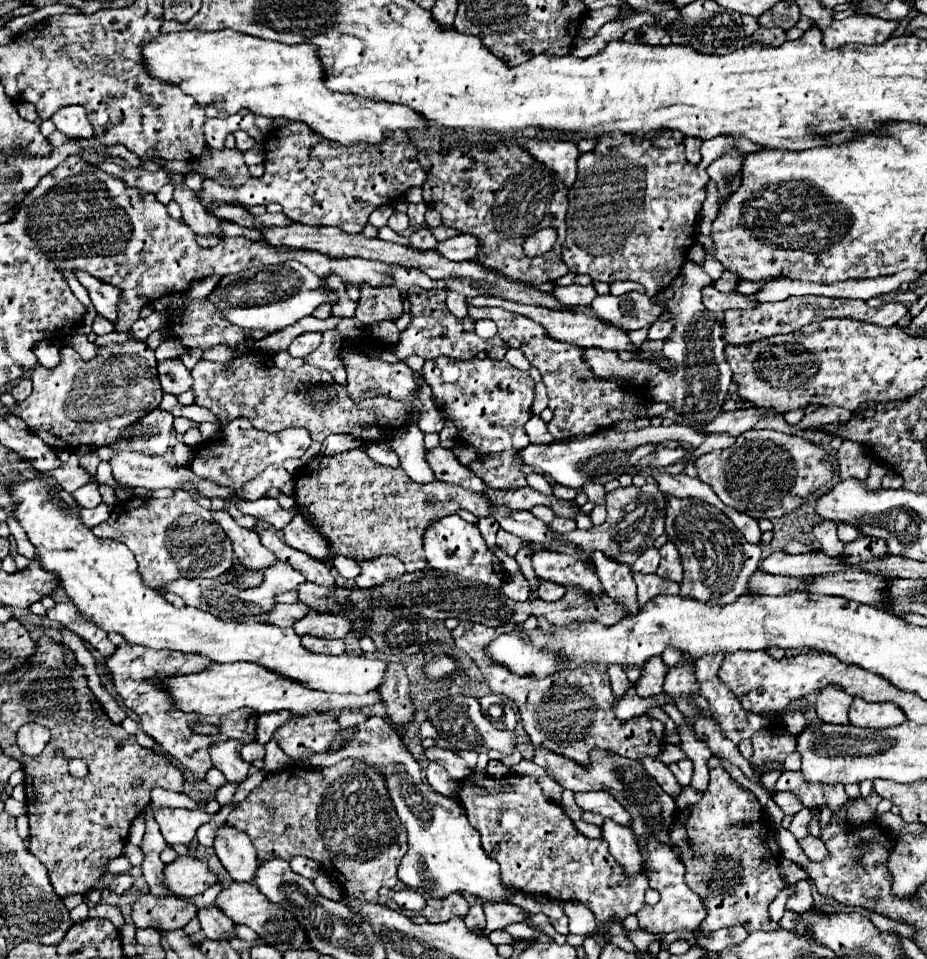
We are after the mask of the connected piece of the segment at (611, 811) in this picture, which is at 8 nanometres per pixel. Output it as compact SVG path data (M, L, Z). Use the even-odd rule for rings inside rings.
M590 791L590 793L574 793L576 805L584 811L594 811L602 817L608 817L620 825L628 823L628 813L624 811L624 807L612 797L608 795L608 791Z

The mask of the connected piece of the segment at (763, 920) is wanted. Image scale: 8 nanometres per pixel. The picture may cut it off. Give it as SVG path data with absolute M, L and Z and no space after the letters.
M722 767L712 769L710 785L700 803L676 811L674 825L670 829L670 843L678 851L680 861L686 867L686 875L684 875L686 885L694 893L698 893L706 905L708 915L700 925L700 931L718 931L722 927L732 927L732 925L742 925L748 931L778 929L778 923L774 923L768 915L768 905L786 887L786 883L780 877L778 865L782 861L782 853L776 845L774 835L776 831L772 823L764 819L764 811L758 799L748 791L740 789L738 783Z

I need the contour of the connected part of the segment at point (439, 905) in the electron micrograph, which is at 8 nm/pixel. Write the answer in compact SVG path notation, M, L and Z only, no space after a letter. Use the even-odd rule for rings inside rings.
M452 893L452 895L446 895L442 899L436 899L436 897L428 897L426 899L426 907L422 911L412 911L406 915L424 915L430 923L442 923L442 921L448 921L450 917L454 915L460 915L460 917L466 917L470 905L466 901L466 895L464 893Z

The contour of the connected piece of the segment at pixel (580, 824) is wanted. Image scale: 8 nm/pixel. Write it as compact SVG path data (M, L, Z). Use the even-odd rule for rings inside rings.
M576 821L574 825L576 825L576 829L582 831L582 835L586 835L586 837L590 837L590 839L598 839L598 837L602 837L600 827L596 827L596 825L590 825L590 823L584 823L584 821Z

